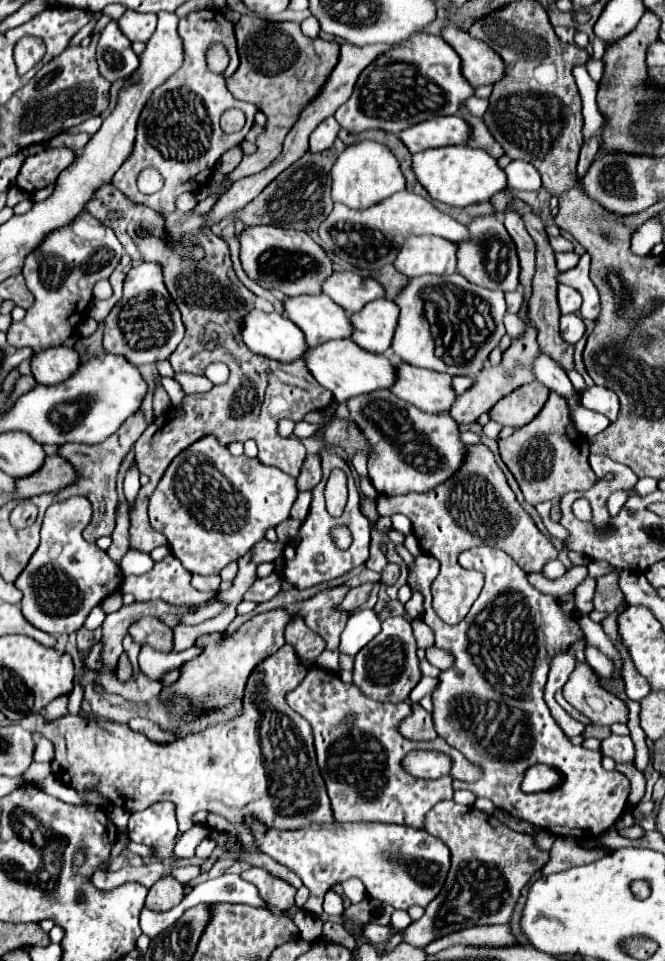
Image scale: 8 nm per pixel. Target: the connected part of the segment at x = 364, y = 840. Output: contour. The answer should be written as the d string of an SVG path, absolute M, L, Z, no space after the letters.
M253 816L245 818L245 824L253 830L257 838L257 848L263 854L269 854L277 862L285 864L289 870L301 876L303 884L309 888L309 900L305 910L311 914L321 914L321 904L325 892L333 884L355 876L359 878L367 894L387 902L397 910L407 910L409 906L427 906L443 888L445 876L449 872L451 854L449 848L439 840L427 834L425 830L401 826L401 824L309 824L293 832L269 828L265 824L251 826Z

